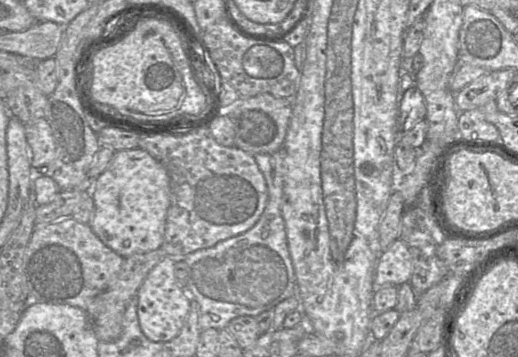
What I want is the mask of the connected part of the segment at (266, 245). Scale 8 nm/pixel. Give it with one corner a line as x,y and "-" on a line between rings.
282,149
253,156
268,188
268,202
257,223
243,234
197,250
183,259
189,267
187,290
199,305
198,324
202,331
226,329
237,317
257,317
296,295
296,277
281,213

